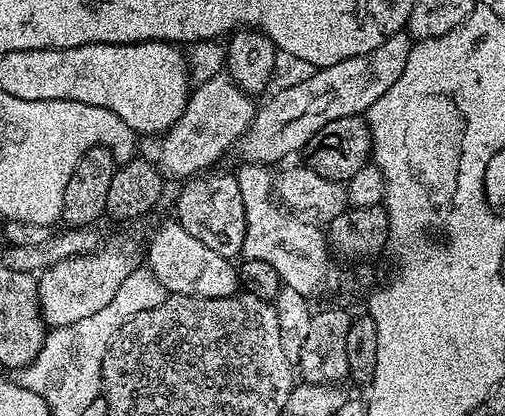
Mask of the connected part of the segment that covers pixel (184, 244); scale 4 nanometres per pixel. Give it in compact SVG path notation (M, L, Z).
M176 221L163 223L147 243L147 263L152 275L173 295L196 295L206 299L229 297L240 290L239 272L230 258L215 253L197 241Z

